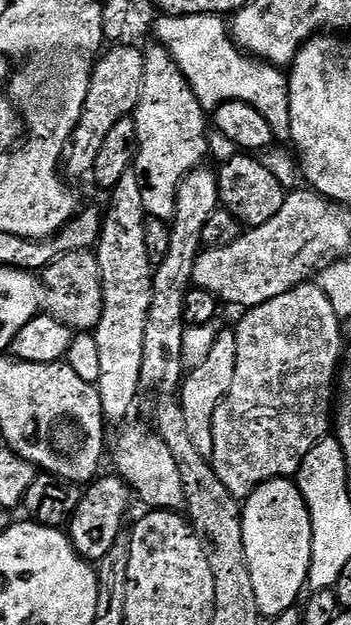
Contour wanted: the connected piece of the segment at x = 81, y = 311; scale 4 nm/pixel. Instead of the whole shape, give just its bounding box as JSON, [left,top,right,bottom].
[41,251,103,333]

